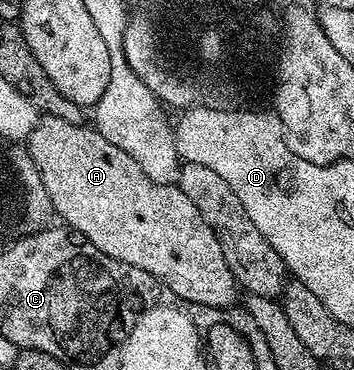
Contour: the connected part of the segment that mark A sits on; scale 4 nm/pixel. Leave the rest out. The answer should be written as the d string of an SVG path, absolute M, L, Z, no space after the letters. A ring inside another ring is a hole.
M51 114L45 115L37 124L36 128L31 132L28 145L28 156L33 160L40 172L40 178L46 189L46 195L50 201L50 209L56 215L59 214L61 221L67 227L79 230L83 236L89 240L93 246L98 248L100 252L104 252L113 258L124 260L124 264L136 264L136 268L144 268L144 272L152 272L152 276L156 276L156 280L160 280L165 286L174 293L175 298L186 304L210 305L219 312L228 306L233 306L239 301L239 287L234 280L234 274L228 268L228 260L224 260L224 252L220 240L216 236L216 232L204 220L204 216L200 216L200 208L196 208L196 204L192 204L192 200L188 200L188 196L184 196L184 192L177 184L169 186L168 184L160 184L156 180L152 180L148 176L144 176L144 172L140 168L140 164L136 164L136 160L132 160L132 156L128 156L128 152L124 152L116 144L108 144L108 140L104 140L104 136L100 136L100 132L90 124L77 126L76 124L68 124L68 120L60 120Z

